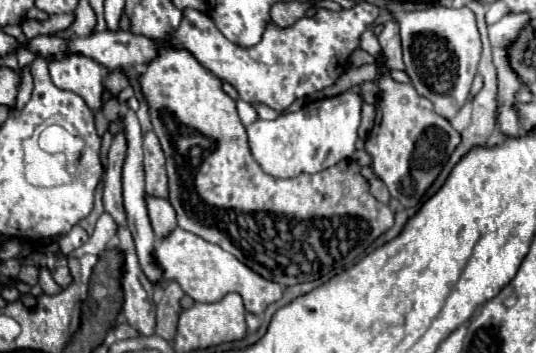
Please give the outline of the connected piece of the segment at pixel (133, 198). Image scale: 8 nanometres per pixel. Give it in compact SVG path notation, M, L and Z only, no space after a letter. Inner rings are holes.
M125 111L123 127L125 127L125 133L127 133L127 159L125 159L125 165L123 165L123 203L125 203L125 211L127 211L127 219L129 219L129 229L131 229L133 239L135 239L139 263L141 263L147 279L151 283L157 283L161 279L161 271L155 267L153 255L151 255L153 245L155 245L155 233L151 229L151 223L149 223L149 217L147 217L147 207L145 207L145 175L143 175L143 151L141 151L141 127L139 127L139 121L137 121L133 111Z

